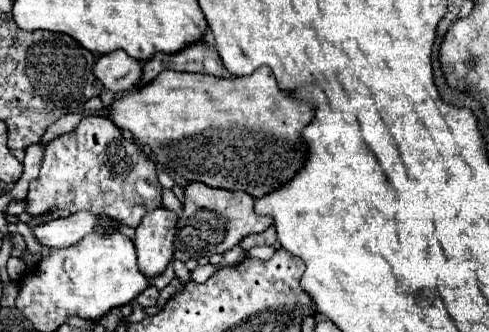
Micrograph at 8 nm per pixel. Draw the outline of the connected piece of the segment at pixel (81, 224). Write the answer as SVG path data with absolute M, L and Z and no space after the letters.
M76 212L76 214L70 214L66 218L38 224L32 228L32 234L44 246L68 248L68 246L76 244L78 240L82 240L84 234L88 234L100 226L110 228L110 230L114 228L114 224L98 220L98 216L94 216L92 212Z

